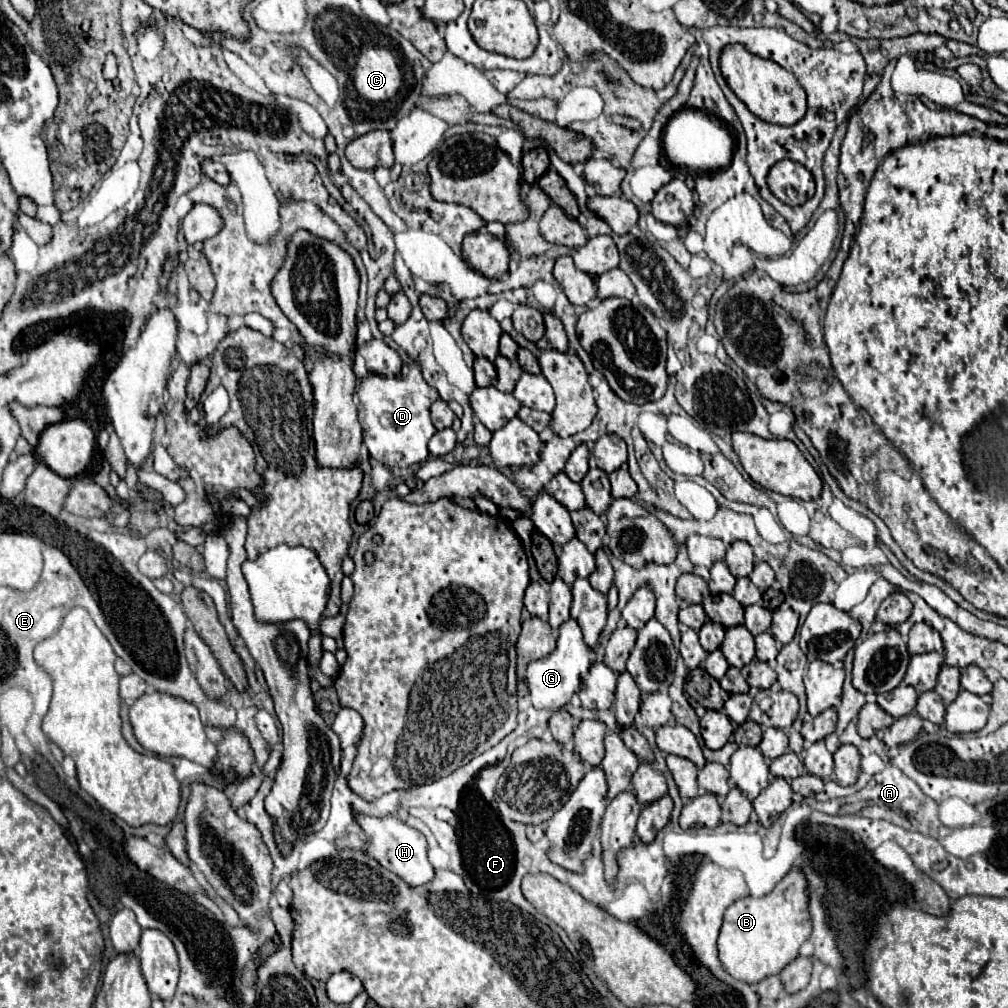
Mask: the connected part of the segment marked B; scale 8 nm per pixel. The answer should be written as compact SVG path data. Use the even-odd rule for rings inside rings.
M792 868L770 894L762 898L740 898L726 910L718 936L718 958L732 978L756 984L772 974L780 974L784 966L798 956L800 946L812 932L806 890L804 874Z

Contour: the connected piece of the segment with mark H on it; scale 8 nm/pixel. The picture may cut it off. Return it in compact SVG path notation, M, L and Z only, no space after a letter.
M354 810L354 818L356 818L358 826L362 828L362 832L368 836L368 842L366 842L368 856L376 858L384 868L388 868L390 872L404 878L410 886L422 886L434 878L434 868L426 856L426 848L428 848L426 838L416 828L410 828L396 816L376 818L376 816L366 816L366 814L360 814Z

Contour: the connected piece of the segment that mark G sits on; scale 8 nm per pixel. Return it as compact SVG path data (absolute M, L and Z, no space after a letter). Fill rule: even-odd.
M568 620L558 628L558 642L554 652L550 652L546 658L534 660L528 664L528 690L530 690L530 700L536 708L550 708L550 710L560 710L564 708L572 694L580 690L580 674L590 668L590 656L592 650L584 644L582 640L582 630L576 624L576 620Z

